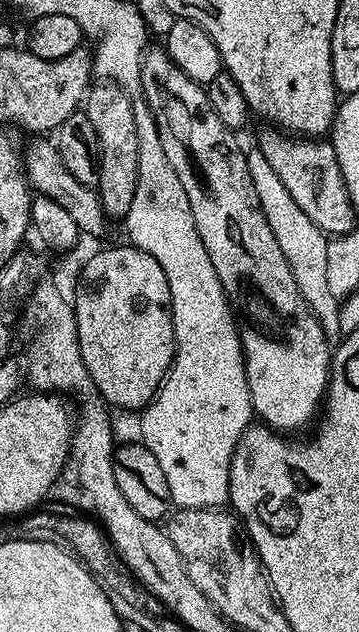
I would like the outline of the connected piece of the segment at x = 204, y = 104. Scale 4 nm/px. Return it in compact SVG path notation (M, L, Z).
M150 46L146 50L141 62L141 88L143 97L151 109L151 117L155 117L155 129L159 129L159 145L163 145L163 153L167 153L167 161L171 161L171 169L175 169L175 177L179 177L179 185L183 185L183 193L187 193L187 201L191 205L191 213L195 221L195 229L203 241L203 249L207 249L207 257L211 257L211 265L215 265L215 273L225 290L225 296L229 299L229 305L233 309L233 314L237 320L237 332L241 338L241 348L245 358L245 372L247 373L247 385L251 389L251 401L253 402L253 414L266 427L272 427L278 433L293 433L300 427L305 427L313 418L318 418L323 407L323 400L326 391L329 390L329 364L331 362L331 339L321 328L320 321L313 316L313 311L309 304L301 295L299 285L295 281L295 273L285 256L285 249L282 240L277 240L277 235L273 232L273 227L269 224L269 219L265 216L265 211L261 208L261 195L257 192L257 183L253 180L253 175L249 172L249 159L245 156L245 151L241 148L238 136L215 114L215 109L211 109L209 92L202 84L191 81L175 61L165 52L164 46Z

